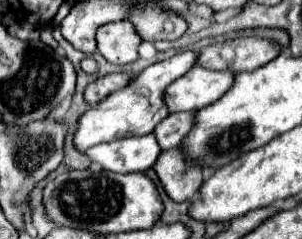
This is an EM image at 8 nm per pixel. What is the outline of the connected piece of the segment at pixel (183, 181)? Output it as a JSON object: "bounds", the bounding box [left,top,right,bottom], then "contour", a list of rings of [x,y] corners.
{"bounds":[153,149,203,203],"contour":[[[169,149],[169,151],[161,153],[153,169],[155,169],[165,193],[175,203],[191,199],[203,183],[203,171],[199,167],[185,165],[183,153],[179,149]]]}

